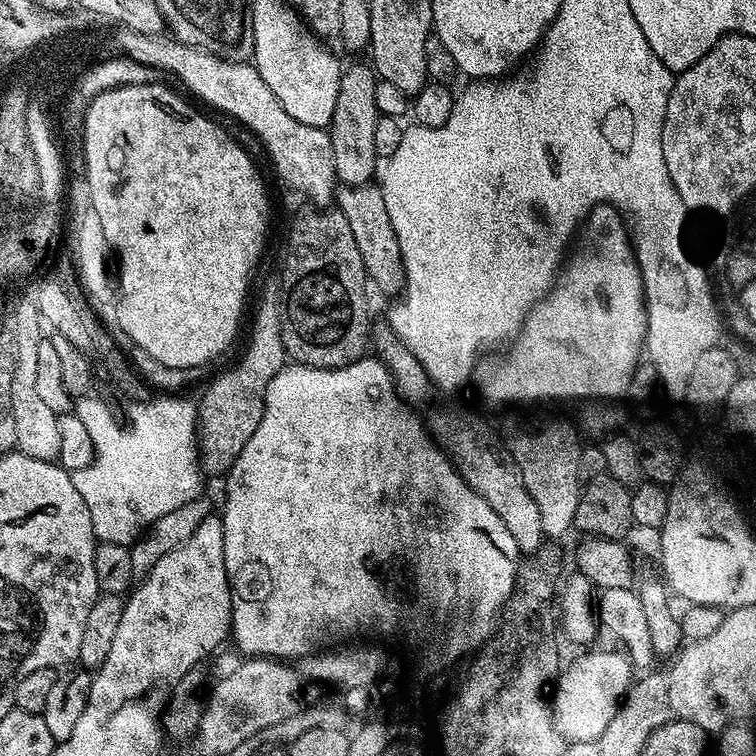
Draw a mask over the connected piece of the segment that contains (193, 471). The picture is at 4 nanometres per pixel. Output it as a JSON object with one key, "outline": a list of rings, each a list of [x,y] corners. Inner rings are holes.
{"outline":[[[160,394],[155,398],[149,398],[143,402],[136,402],[131,405],[132,412],[136,416],[148,416],[148,432],[127,432],[124,428],[112,428],[108,432],[108,436],[116,444],[141,444],[141,448],[104,448],[97,447],[96,456],[90,462],[90,466],[86,466],[82,470],[71,473],[72,481],[78,494],[82,494],[82,502],[86,502],[86,510],[90,510],[90,522],[92,529],[96,535],[97,541],[106,544],[127,544],[129,546],[136,543],[145,532],[151,528],[152,523],[158,518],[162,518],[166,514],[170,514],[170,510],[178,510],[178,506],[186,506],[186,502],[197,499],[201,495],[200,480],[202,481],[202,473],[200,471],[200,450],[196,443],[196,410],[197,405],[192,404],[188,400],[183,400],[180,394]]]}

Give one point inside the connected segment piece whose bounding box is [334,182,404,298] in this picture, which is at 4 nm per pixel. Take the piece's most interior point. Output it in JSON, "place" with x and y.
{"place":[362,205]}

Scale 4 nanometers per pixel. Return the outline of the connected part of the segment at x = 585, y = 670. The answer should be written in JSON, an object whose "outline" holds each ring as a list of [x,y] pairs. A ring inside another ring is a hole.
{"outline":[[[581,651],[581,656],[569,668],[567,665],[561,671],[550,692],[550,707],[556,729],[562,733],[565,741],[574,744],[590,742],[605,732],[634,683],[632,662],[623,651],[590,651]]]}

